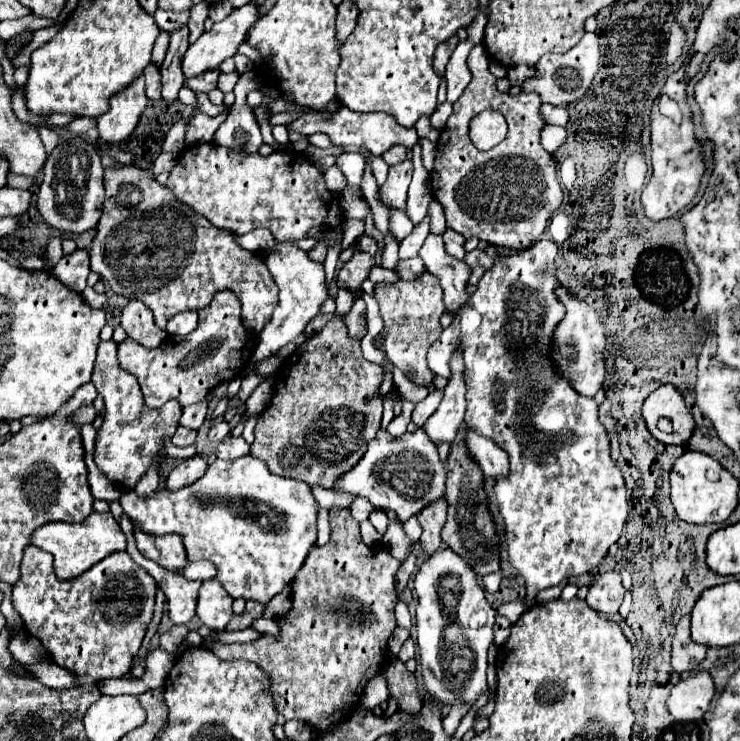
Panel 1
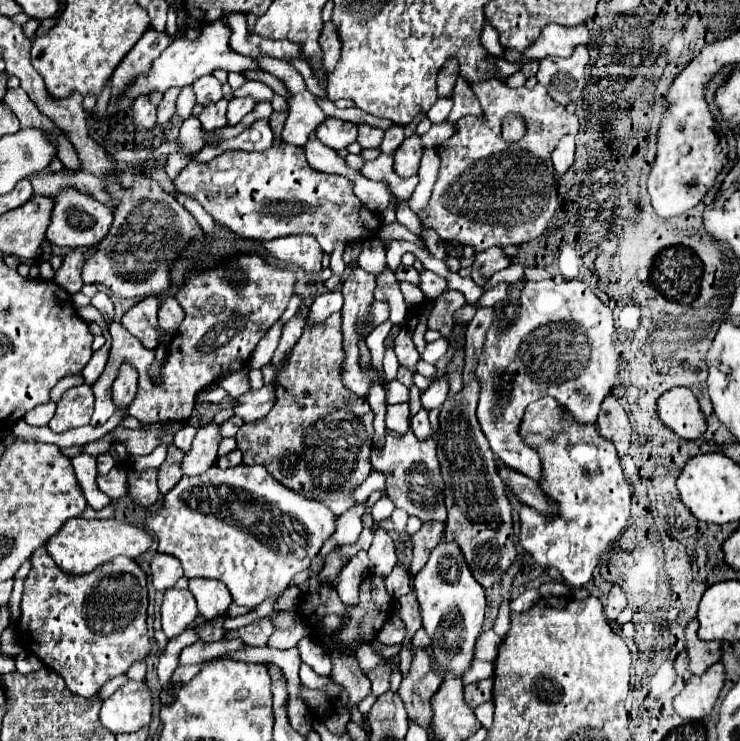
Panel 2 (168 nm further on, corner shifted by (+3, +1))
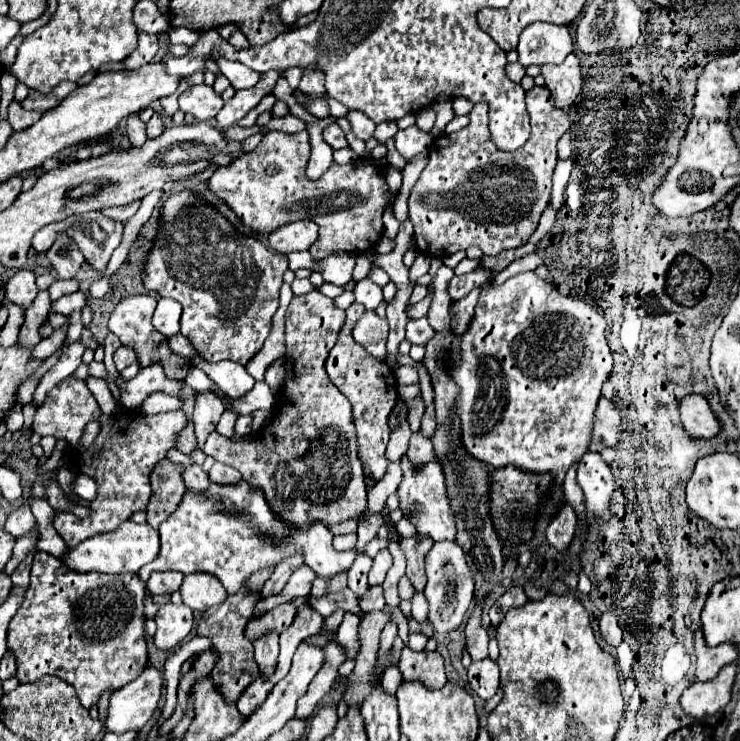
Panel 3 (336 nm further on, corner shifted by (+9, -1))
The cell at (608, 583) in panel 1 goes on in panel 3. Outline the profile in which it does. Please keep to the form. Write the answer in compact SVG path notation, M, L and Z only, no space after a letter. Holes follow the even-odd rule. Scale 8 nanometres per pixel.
M603 613L601 619L599 619L599 633L601 633L601 639L607 643L607 645L613 645L613 647L619 647L621 639L623 639L623 633L621 633L621 627L617 623L617 617L615 613Z

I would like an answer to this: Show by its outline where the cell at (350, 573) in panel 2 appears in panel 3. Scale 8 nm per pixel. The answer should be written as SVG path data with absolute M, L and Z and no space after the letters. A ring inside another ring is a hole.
M345 613L343 623L339 625L337 633L333 635L333 641L343 649L345 657L355 661L357 653L361 649L361 641L359 641L359 617L353 613Z

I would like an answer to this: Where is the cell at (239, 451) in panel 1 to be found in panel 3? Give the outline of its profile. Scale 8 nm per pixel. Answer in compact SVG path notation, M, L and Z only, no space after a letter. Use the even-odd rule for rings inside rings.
M215 463L211 473L209 473L209 481L219 483L219 485L231 485L231 483L241 481L241 473L237 473L237 469L233 469L233 467Z

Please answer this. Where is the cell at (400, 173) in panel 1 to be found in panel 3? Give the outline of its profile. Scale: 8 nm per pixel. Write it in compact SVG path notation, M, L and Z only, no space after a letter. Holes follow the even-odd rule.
M413 125L413 127L407 127L405 131L399 131L395 135L395 143L397 143L397 151L409 161L413 155L427 153L429 145L433 143L433 137L421 131L417 125Z

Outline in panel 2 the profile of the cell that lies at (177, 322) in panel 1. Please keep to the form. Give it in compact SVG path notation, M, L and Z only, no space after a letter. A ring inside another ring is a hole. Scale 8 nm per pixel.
M167 297L167 299L163 301L163 305L159 307L159 325L161 325L167 333L171 333L171 335L179 329L183 317L185 317L185 313L183 313L183 309L181 309L181 305L177 303L175 297Z

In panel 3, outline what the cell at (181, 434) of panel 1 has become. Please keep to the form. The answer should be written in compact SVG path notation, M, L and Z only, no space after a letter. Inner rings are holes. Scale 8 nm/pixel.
M161 461L153 475L151 475L151 487L153 495L147 505L147 523L151 527L159 527L175 509L179 507L183 495L185 495L185 483L183 483L183 465L173 461Z

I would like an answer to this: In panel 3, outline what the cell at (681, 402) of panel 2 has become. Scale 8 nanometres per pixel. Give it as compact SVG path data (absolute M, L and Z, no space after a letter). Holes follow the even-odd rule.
M687 395L681 405L681 421L683 427L691 437L703 437L711 439L721 431L719 419L713 415L707 399L703 395Z

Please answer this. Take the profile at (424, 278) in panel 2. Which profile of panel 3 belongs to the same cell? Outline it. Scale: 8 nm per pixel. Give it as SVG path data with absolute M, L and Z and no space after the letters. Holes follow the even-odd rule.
M477 269L477 271L471 271L467 275L461 275L461 277L453 277L451 283L449 283L449 295L453 301L465 297L469 291L485 285L487 281L491 281L491 271L489 269Z

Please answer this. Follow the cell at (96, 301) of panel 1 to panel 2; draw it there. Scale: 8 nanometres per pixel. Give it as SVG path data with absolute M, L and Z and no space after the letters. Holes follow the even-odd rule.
M255 253L231 257L227 265L219 265L213 271L189 277L183 291L175 295L183 307L185 319L179 327L179 333L169 343L167 357L159 363L159 383L153 383L149 375L149 369L155 363L155 351L145 349L121 323L113 321L109 325L109 333L113 337L109 361L92 386L95 402L91 425L103 425L113 415L111 383L115 381L115 375L123 363L131 363L139 373L139 391L129 405L129 413L133 417L137 417L141 423L189 419L195 397L205 387L219 381L227 371L239 371L249 363L255 345L287 309L295 281L297 277L293 271L275 269Z

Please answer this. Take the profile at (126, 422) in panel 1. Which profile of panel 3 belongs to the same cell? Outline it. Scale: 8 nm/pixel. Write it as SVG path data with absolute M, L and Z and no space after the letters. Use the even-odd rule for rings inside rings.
M121 345L121 347L113 353L113 361L115 361L117 371L123 371L127 365L131 365L131 363L135 363L135 361L137 361L137 355L133 353L133 349L131 349L131 347Z

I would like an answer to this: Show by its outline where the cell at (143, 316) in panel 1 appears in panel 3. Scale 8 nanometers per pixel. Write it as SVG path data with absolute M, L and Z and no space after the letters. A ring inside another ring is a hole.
M129 295L125 299L121 299L111 317L109 317L109 331L115 333L123 345L129 345L131 349L135 349L137 359L141 363L141 367L149 367L153 363L159 363L163 367L163 373L169 379L177 379L183 381L189 369L189 361L185 357L181 357L179 353L171 351L169 343L165 337L161 337L161 333L157 333L151 325L151 317L153 317L153 309L155 309L155 299L151 295Z

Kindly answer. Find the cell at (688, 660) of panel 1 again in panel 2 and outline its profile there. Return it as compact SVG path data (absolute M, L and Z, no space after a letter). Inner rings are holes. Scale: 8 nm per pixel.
M691 619L685 627L685 643L687 643L687 659L689 659L689 671L693 675L703 675L703 671L719 661L721 655L721 643L719 641L701 641L697 637L697 619Z

